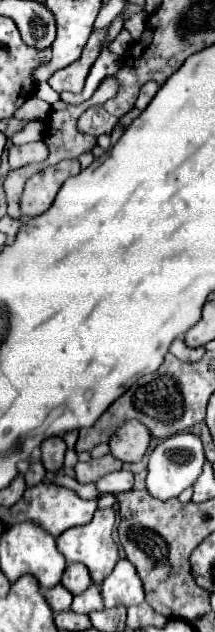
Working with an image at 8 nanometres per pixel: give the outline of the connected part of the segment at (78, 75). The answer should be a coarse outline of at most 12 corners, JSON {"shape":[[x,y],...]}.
{"shape":[[107,28],[93,30],[83,54],[49,78],[55,92],[81,92]]}

